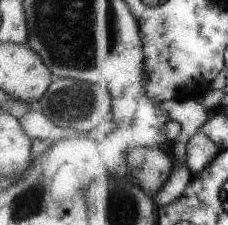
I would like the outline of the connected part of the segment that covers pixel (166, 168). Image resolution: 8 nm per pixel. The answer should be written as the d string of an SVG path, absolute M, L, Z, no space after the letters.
M139 148L129 154L126 171L136 182L140 181L145 193L155 196L170 181L176 165L164 149Z

